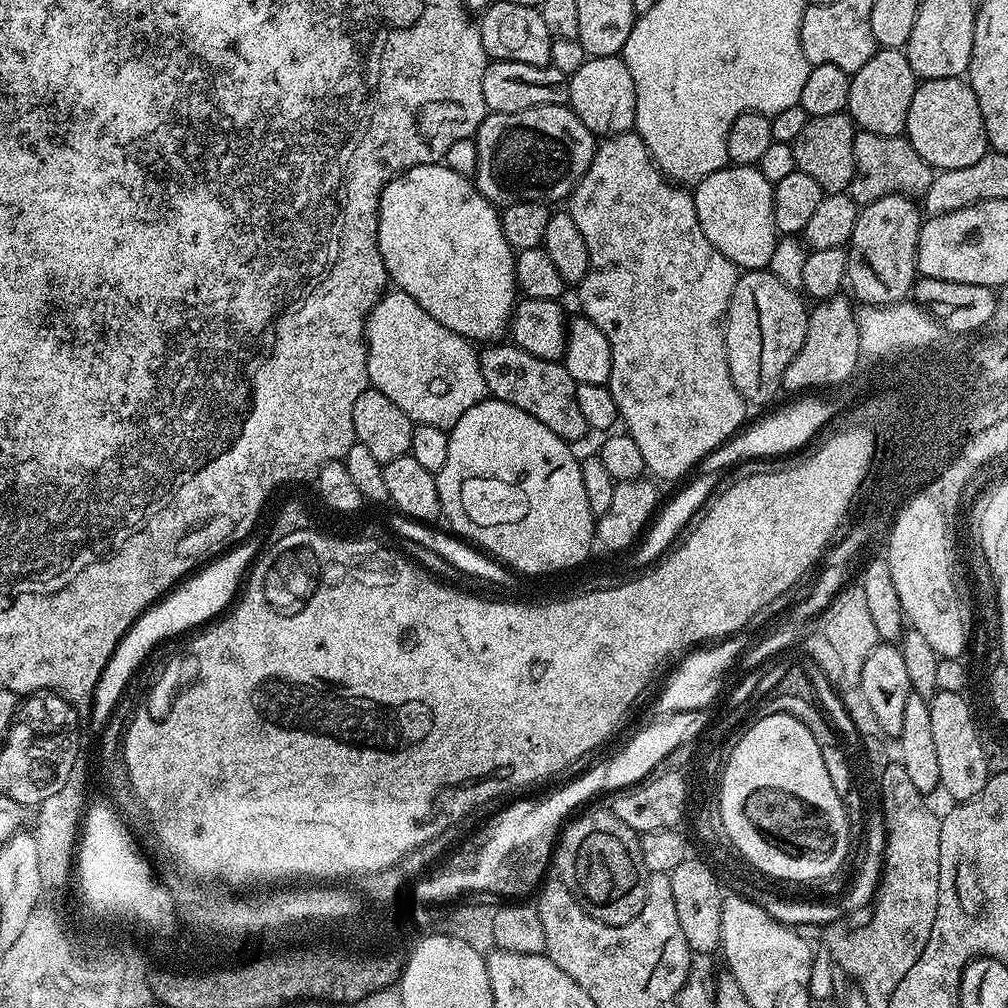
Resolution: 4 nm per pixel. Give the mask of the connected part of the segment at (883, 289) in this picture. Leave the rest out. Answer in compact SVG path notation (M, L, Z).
M887 196L857 211L854 234L848 239L847 287L861 305L898 304L909 299L918 279L916 259L922 208L911 196Z

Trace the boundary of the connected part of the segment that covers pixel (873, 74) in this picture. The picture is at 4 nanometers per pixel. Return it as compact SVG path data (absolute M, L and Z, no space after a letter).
M880 48L862 70L851 73L846 111L857 129L870 134L899 136L906 129L906 118L910 114L910 102L914 99L917 83L918 78L914 70L910 70L910 62L903 50Z

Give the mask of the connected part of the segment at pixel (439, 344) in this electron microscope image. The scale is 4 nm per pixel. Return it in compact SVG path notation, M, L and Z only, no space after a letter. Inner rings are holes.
M399 290L385 291L378 303L372 307L372 312L364 325L364 339L368 342L368 379L371 387L377 388L402 414L406 414L416 424L438 426L450 430L479 400L485 399L486 389L480 357L473 341L465 336L454 334L454 330L446 330L438 318L430 318L410 294Z

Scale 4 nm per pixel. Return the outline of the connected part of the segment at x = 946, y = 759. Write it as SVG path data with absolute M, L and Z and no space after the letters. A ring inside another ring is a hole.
M937 691L928 700L930 706L930 734L934 734L934 751L938 753L940 788L948 791L953 801L969 800L986 786L989 770L976 732L974 708L968 705L967 695Z

